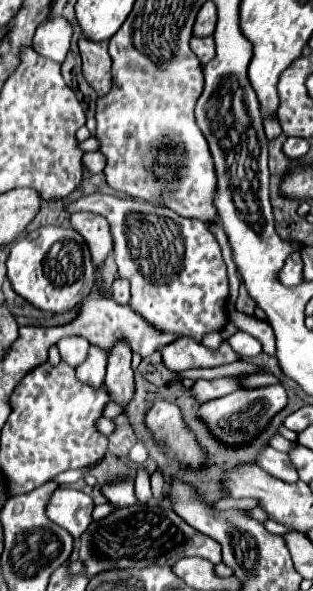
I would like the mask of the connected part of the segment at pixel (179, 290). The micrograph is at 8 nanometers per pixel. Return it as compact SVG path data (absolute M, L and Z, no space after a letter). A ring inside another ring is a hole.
M84 195L70 203L70 213L94 211L110 223L110 233L114 239L114 259L118 265L118 275L126 279L132 287L130 307L152 325L156 331L174 333L176 337L190 337L202 341L204 335L222 331L228 323L226 303L228 303L228 277L226 265L220 255L218 241L210 235L200 219L180 217L178 213L158 207L152 203L136 199L120 199L116 195Z

